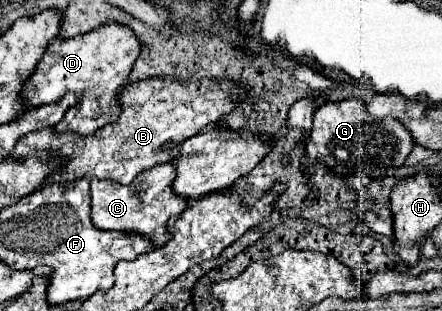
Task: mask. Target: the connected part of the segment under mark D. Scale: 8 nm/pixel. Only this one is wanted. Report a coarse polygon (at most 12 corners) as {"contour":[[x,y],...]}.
{"contour":[[121,23],[53,39],[23,99],[77,95],[57,133],[117,121],[141,55]]}

